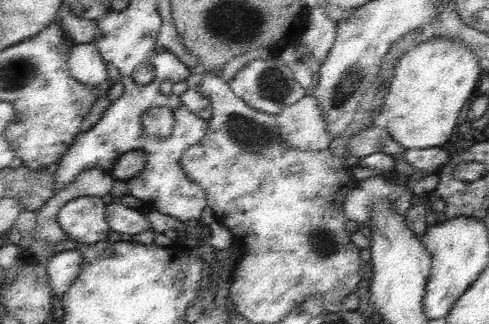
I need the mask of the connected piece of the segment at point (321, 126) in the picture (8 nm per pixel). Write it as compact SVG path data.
M310 93L295 104L285 106L275 114L279 135L285 144L297 151L319 152L328 150L331 135L321 107Z

